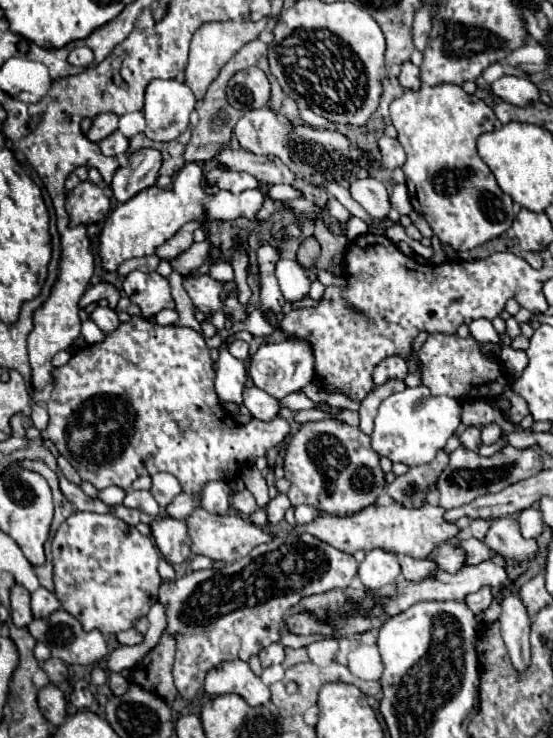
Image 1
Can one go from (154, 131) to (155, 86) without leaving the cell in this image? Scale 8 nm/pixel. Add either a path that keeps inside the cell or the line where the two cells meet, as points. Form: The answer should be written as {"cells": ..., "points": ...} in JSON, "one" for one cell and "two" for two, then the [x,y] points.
{"cells":"one","points":[[155,106],[157,97]]}

